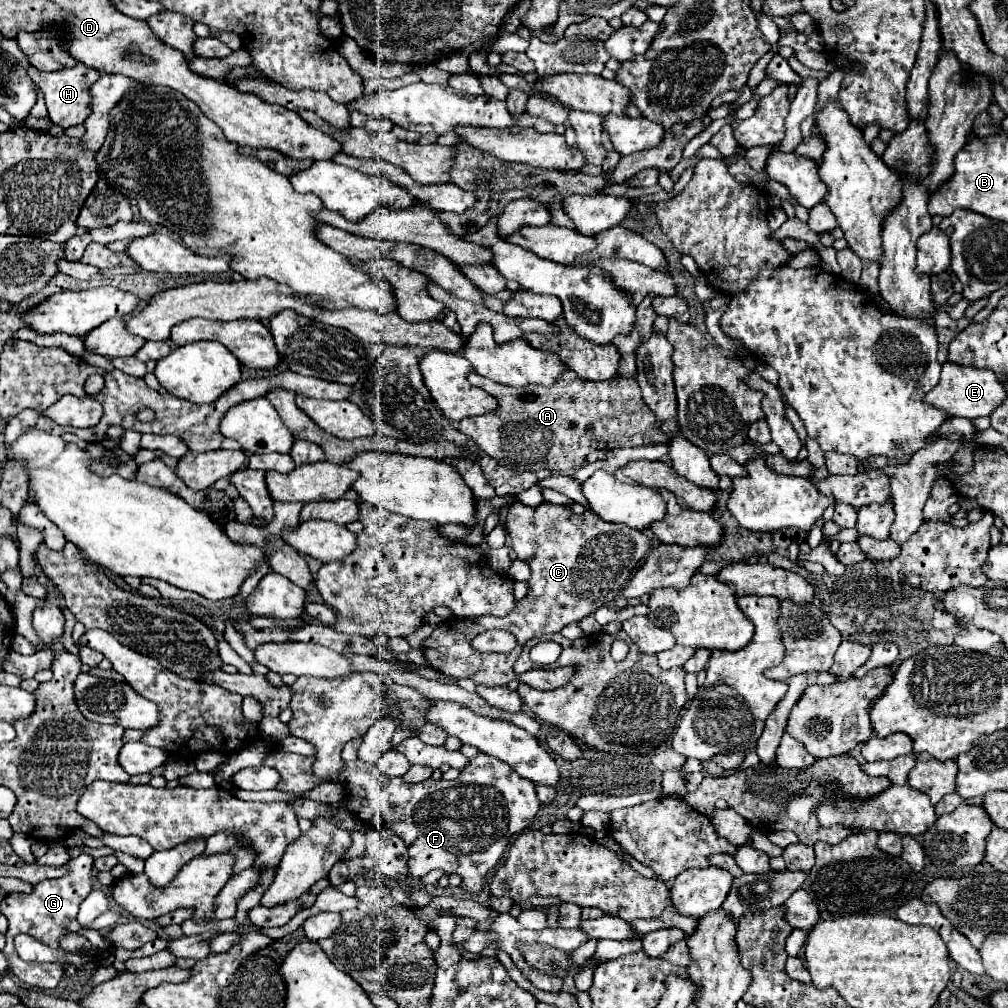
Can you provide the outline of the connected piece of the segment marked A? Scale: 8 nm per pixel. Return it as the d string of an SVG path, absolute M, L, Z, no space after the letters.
M566 369L552 387L508 387L472 371L468 381L486 389L498 401L498 407L480 417L462 419L458 431L474 439L484 453L508 469L534 473L548 469L558 475L586 465L586 455L596 449L610 451L616 447L640 447L668 441L656 415L644 403L634 377L616 375L616 379L610 381L588 381L580 379L572 369Z

